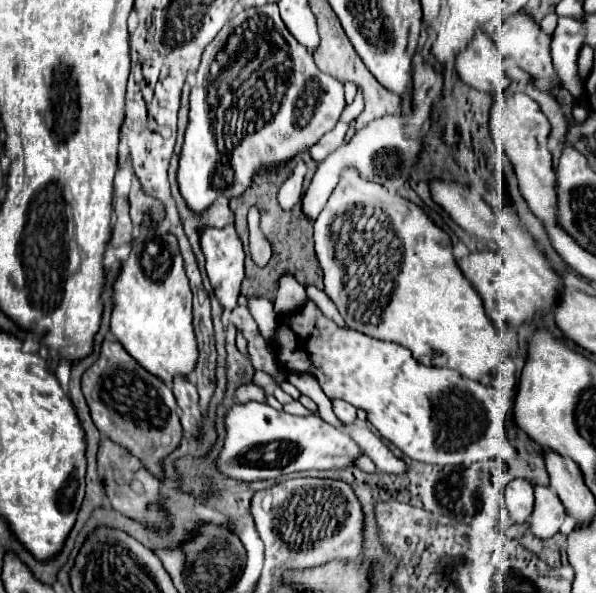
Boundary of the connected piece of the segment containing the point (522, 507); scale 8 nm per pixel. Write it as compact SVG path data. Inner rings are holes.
M513 480L505 488L507 514L513 524L523 524L533 512L533 486L527 480Z

